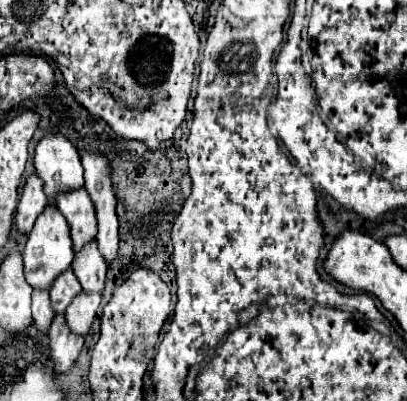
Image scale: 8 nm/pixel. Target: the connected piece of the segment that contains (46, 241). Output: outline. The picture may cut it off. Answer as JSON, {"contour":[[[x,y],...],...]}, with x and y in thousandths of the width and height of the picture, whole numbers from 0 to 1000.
{"contour":[[[115,514],[106,534],[96,534],[76,584],[66,589],[66,613],[57,623],[57,648],[61,648],[61,693],[81,718],[106,718],[120,723],[125,703],[174,663],[179,653],[179,599],[170,584],[165,549],[155,534],[145,534],[140,514]]]}

